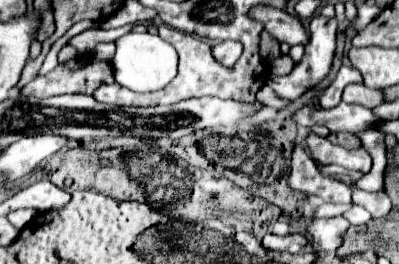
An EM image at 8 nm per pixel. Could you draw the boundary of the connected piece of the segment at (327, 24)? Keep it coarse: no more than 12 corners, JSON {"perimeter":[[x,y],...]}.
{"perimeter":[[315,16],[301,62],[267,84],[283,100],[299,98],[331,70],[335,18]]}

